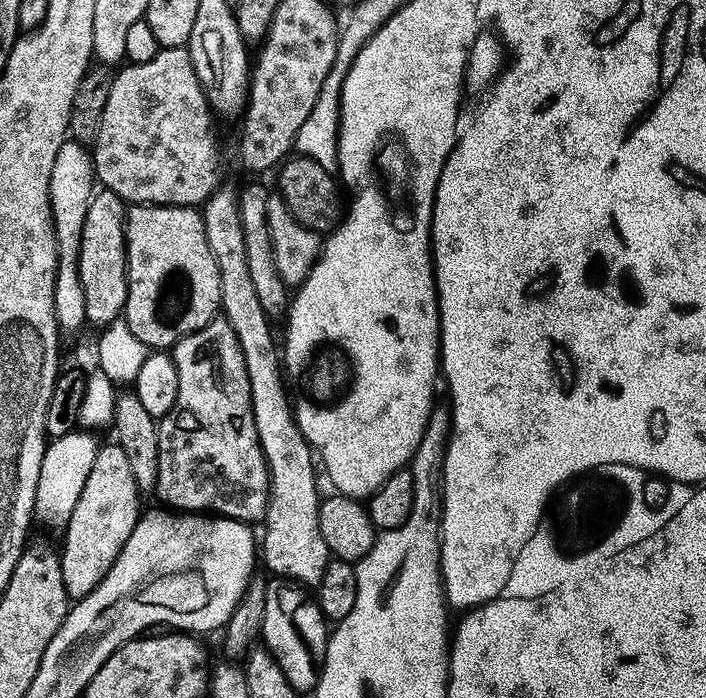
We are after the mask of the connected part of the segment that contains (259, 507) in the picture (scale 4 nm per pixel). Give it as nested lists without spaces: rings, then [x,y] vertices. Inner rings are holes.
[[[180,346],[175,349],[174,359],[176,362],[176,373],[178,374],[178,394],[174,397],[172,409],[170,407],[163,413],[162,419],[159,421],[159,456],[157,458],[157,482],[155,495],[158,497],[161,505],[168,505],[170,502],[178,502],[178,510],[180,510],[180,502],[184,502],[184,510],[192,510],[192,502],[194,500],[184,500],[190,498],[186,494],[190,494],[190,490],[194,490],[194,482],[210,476],[216,484],[220,484],[222,488],[228,484],[236,490],[238,496],[238,520],[245,522],[263,521],[264,516],[268,512],[268,463],[264,461],[264,452],[260,448],[260,439],[258,438],[258,430],[254,422],[254,414],[252,413],[252,396],[250,394],[250,382],[248,381],[248,371],[244,365],[244,351],[239,346],[231,346],[232,348],[220,348],[217,352],[211,352],[208,348],[184,348]]]

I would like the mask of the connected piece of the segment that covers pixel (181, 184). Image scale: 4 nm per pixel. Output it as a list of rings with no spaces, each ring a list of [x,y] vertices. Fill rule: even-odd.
[[[187,47],[161,48],[154,58],[150,58],[150,62],[142,62],[141,64],[129,63],[127,67],[121,67],[119,69],[121,72],[117,71],[113,75],[112,85],[110,86],[110,98],[106,98],[106,110],[102,110],[102,126],[98,126],[96,143],[91,149],[95,179],[103,187],[122,197],[129,205],[173,204],[183,208],[203,205],[221,183],[219,172],[220,152],[216,149],[216,128],[212,125],[212,120],[214,121],[212,106],[208,103],[208,95],[204,93],[203,86],[200,85],[200,79],[194,70]]]

